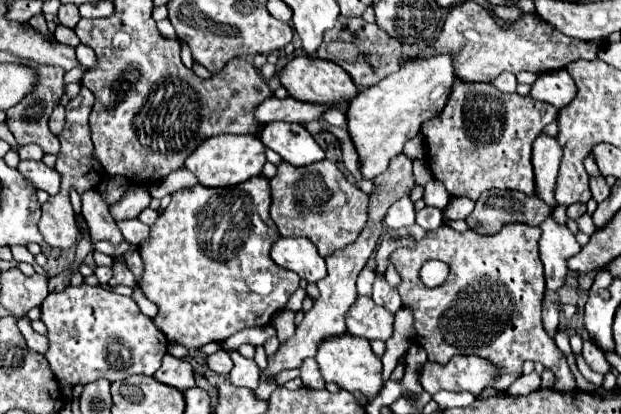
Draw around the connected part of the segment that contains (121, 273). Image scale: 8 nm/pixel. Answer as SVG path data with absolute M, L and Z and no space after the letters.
M117 256L117 258L115 258L115 264L113 264L113 278L109 280L109 284L111 284L111 286L115 286L115 284L125 284L125 286L131 286L131 288L135 286L135 278L133 278L131 270L127 268L123 256Z

